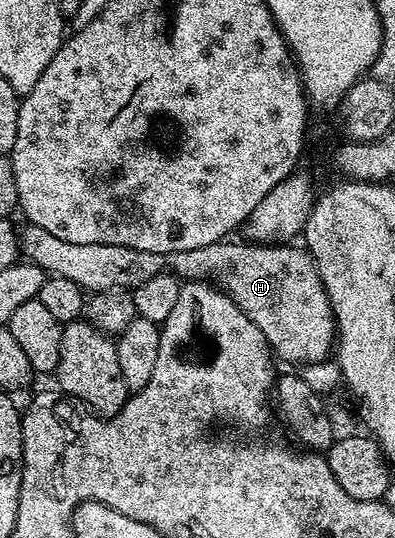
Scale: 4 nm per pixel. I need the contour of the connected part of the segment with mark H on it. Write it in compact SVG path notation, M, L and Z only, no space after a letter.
M29 224L23 227L23 230L22 227L20 230L20 252L25 261L34 263L45 270L47 275L72 280L82 287L83 291L124 290L133 292L137 286L144 284L144 280L152 280L152 276L167 270L179 279L191 282L211 281L225 290L231 300L248 316L248 320L252 320L252 324L256 324L256 328L264 332L266 343L281 361L283 358L286 362L298 362L297 364L302 366L317 366L325 363L329 359L326 357L329 354L331 357L335 349L334 310L330 307L330 301L318 275L314 257L301 245L298 247L290 246L294 244L247 244L245 241L242 243L223 240L208 244L204 248L192 248L188 252L157 254L116 244L68 244L68 240L60 240L60 236L52 236L52 232L46 231L45 228Z

